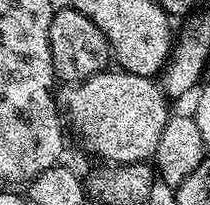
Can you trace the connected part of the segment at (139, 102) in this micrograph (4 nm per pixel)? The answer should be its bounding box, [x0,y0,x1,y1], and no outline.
[58,68,170,164]

